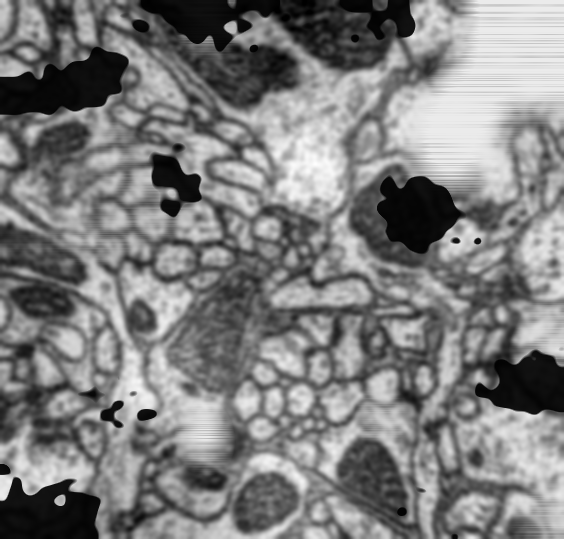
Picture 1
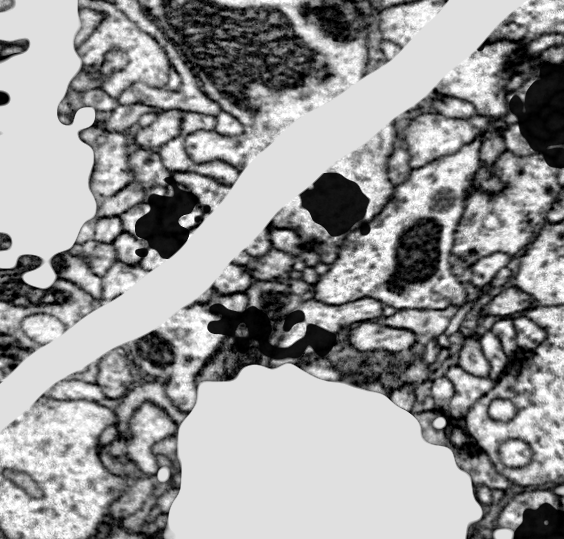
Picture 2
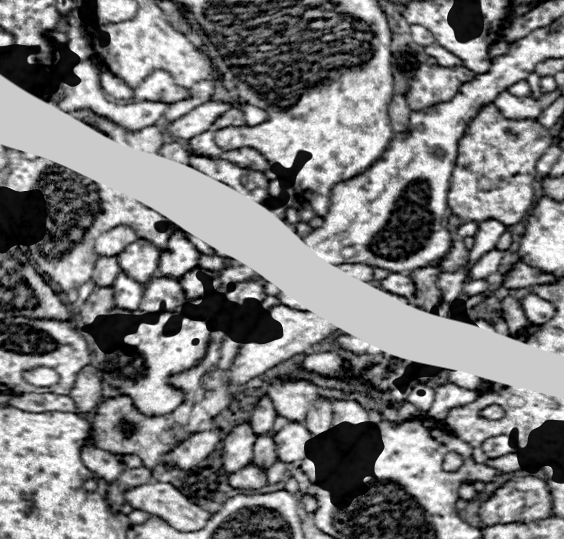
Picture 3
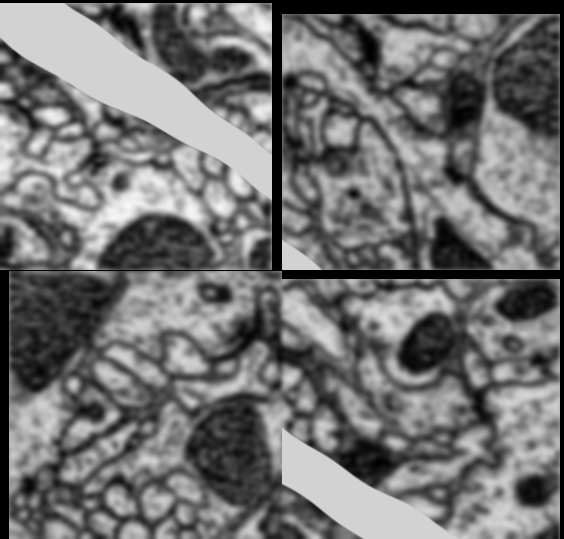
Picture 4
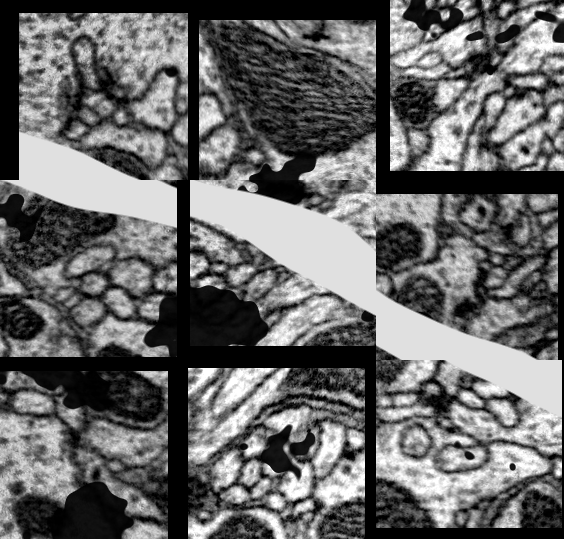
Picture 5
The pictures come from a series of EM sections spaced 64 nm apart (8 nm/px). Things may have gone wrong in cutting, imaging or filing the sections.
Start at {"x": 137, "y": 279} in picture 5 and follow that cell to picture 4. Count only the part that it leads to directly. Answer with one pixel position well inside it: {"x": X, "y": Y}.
{"x": 153, "y": 502}

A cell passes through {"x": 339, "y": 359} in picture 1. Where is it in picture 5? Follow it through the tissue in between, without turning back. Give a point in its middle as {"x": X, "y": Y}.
{"x": 333, "y": 438}

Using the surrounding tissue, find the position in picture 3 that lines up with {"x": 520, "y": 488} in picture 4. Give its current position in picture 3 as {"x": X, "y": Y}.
{"x": 70, "y": 510}

